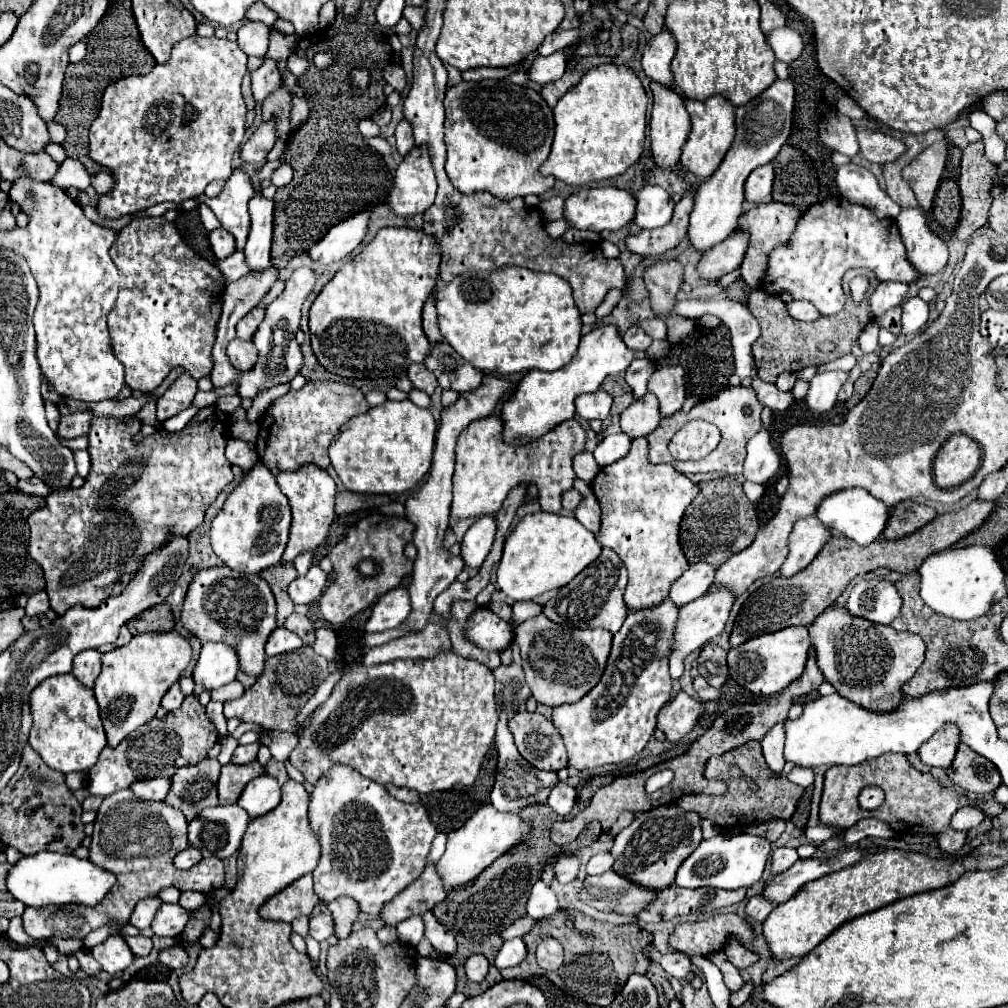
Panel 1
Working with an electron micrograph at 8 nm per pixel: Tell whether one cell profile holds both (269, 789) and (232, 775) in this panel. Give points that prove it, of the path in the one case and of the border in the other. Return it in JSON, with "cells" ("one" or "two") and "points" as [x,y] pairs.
{"cells":"two","points":[[237,804],[237,802],[240,800],[242,791],[246,788],[246,785],[250,781],[252,781],[253,778],[267,774]]}

